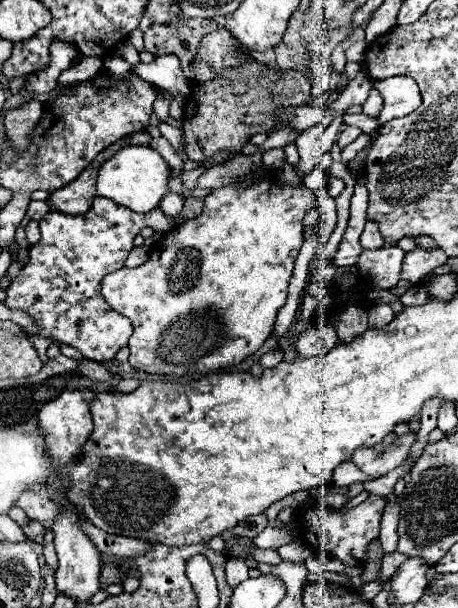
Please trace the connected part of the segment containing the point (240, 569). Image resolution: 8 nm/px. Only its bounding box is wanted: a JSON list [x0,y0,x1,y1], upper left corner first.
[225,558,249,588]

